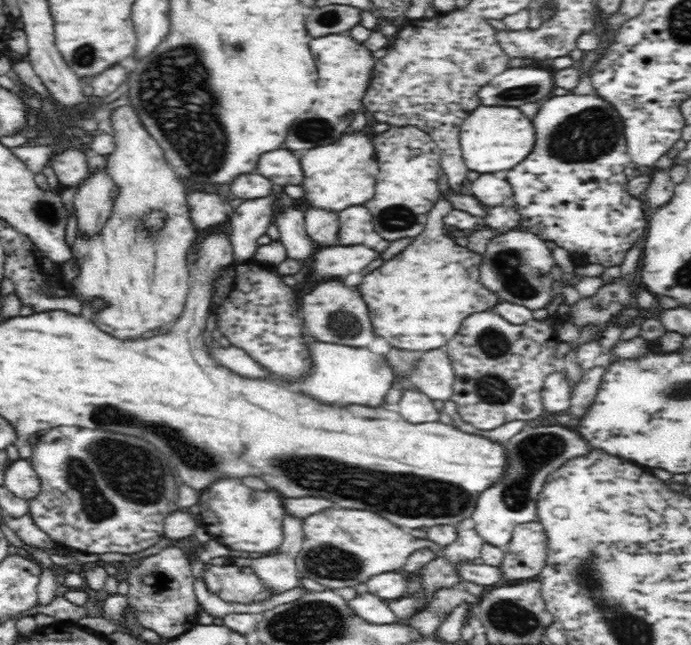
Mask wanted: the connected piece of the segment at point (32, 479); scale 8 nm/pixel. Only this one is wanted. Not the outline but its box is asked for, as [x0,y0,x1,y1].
[3,458,40,500]

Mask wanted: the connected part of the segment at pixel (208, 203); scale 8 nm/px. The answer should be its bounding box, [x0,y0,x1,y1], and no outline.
[187,192,228,230]

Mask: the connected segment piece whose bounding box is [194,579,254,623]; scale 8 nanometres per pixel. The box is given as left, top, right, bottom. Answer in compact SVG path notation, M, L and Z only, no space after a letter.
M203 579L194 582L194 592L200 609L208 616L211 616L216 623L230 614L245 614L254 610L250 605L232 603L226 605L219 596L208 592Z

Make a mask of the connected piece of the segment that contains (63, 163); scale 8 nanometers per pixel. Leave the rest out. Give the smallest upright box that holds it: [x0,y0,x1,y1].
[50,149,89,189]

